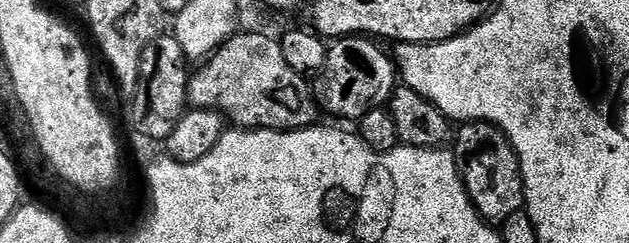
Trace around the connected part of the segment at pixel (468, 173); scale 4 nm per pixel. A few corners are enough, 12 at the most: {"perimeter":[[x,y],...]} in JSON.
{"perimeter":[[465,122],[451,151],[478,214],[525,207],[521,163],[494,124]]}

